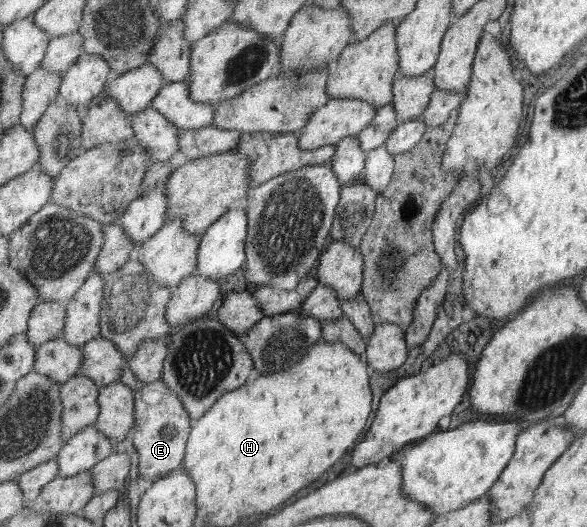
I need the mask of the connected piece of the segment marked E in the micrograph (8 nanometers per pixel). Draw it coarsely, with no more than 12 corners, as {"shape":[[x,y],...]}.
{"shape":[[163,378],[138,386],[133,444],[152,484],[183,464],[193,420]]}

